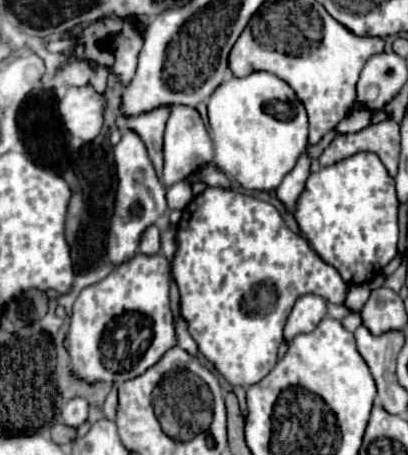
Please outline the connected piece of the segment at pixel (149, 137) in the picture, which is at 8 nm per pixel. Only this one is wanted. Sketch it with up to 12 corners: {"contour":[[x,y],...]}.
{"contour":[[170,106],[136,118],[118,116],[118,128],[140,134],[162,176],[162,134]]}

